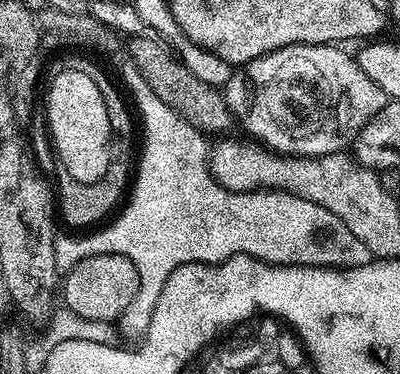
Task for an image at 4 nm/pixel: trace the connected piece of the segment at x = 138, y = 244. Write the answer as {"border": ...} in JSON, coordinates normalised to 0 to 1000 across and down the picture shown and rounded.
{"border":[[[330,166],[315,168],[315,182],[305,187],[303,203],[305,203],[308,211],[313,211],[315,230],[323,233],[325,249],[320,246],[320,254],[328,259],[328,267],[330,267],[328,254],[333,254],[335,270],[330,267],[330,275],[338,281],[338,289],[340,289],[338,275],[343,275],[343,289],[345,289],[348,297],[353,297],[353,316],[350,316],[350,305],[348,305],[350,340],[353,340],[353,332],[355,332],[358,340],[363,340],[363,388],[358,388],[355,396],[353,396],[353,430],[348,430],[345,439],[343,439],[343,465],[340,465],[340,455],[338,455],[338,468],[330,473],[330,481],[328,481],[328,511],[320,516],[318,532],[310,537],[310,545],[308,545],[308,553],[313,551],[313,559],[305,561],[303,580],[298,580],[295,588],[275,586],[270,591],[270,599],[273,596],[275,599],[273,599],[273,612],[268,612],[265,620],[243,620],[248,615],[233,615],[233,618],[225,618],[220,626],[173,626],[173,628],[183,628],[183,631],[145,628],[140,634],[140,642],[138,642],[133,668],[135,668],[138,679],[143,682],[140,706],[145,711],[145,719],[153,719],[153,722],[170,722],[175,717],[183,717],[208,690],[228,690],[238,679],[268,679],[270,674],[275,674],[278,679],[308,679],[318,690],[328,690],[338,701],[338,722],[348,722],[348,775],[338,786],[338,797],[328,807],[328,818],[323,821],[323,826],[318,832],[313,832],[313,840],[310,840],[310,848],[308,848],[308,888],[310,888],[310,896],[315,901],[343,898],[340,904],[353,904],[353,901],[360,901],[365,882],[370,882],[373,874],[378,872],[378,840],[383,837],[383,832],[388,829],[388,818],[398,807],[398,786],[408,775],[408,754],[418,754],[418,743],[423,741],[423,735],[430,727],[435,727],[448,711],[458,711],[460,706],[548,706],[548,703],[553,703],[555,695],[565,695],[568,690],[578,690],[580,684],[633,684],[638,693],[653,695],[653,674],[648,668],[635,668],[633,666],[633,647],[615,647],[613,631],[623,631],[628,636],[633,631],[663,631],[663,599],[640,599],[638,591],[645,588],[648,580],[653,580],[653,567],[663,567],[663,578],[673,578],[675,548],[670,543],[663,543],[663,540],[633,537],[633,535],[640,535],[635,516],[628,516],[628,513],[580,513],[578,508],[568,508],[553,492],[545,492],[543,479],[535,476],[535,471],[530,471],[530,465],[523,463],[523,409],[518,404],[518,382],[513,385],[515,366],[510,361],[505,361],[505,356],[495,353],[490,342],[480,342],[480,337],[475,337],[475,332],[470,332],[465,326],[465,321],[460,321],[458,316],[448,316],[448,305],[438,305],[438,294],[428,294],[428,283],[418,283],[413,275],[408,275],[403,270],[403,265],[398,265],[398,259],[393,259],[393,254],[388,251],[388,241],[378,241],[378,230],[368,230],[368,219],[358,209],[358,198],[348,198],[348,187],[343,184],[343,179],[338,179],[335,171],[330,171]]]}

